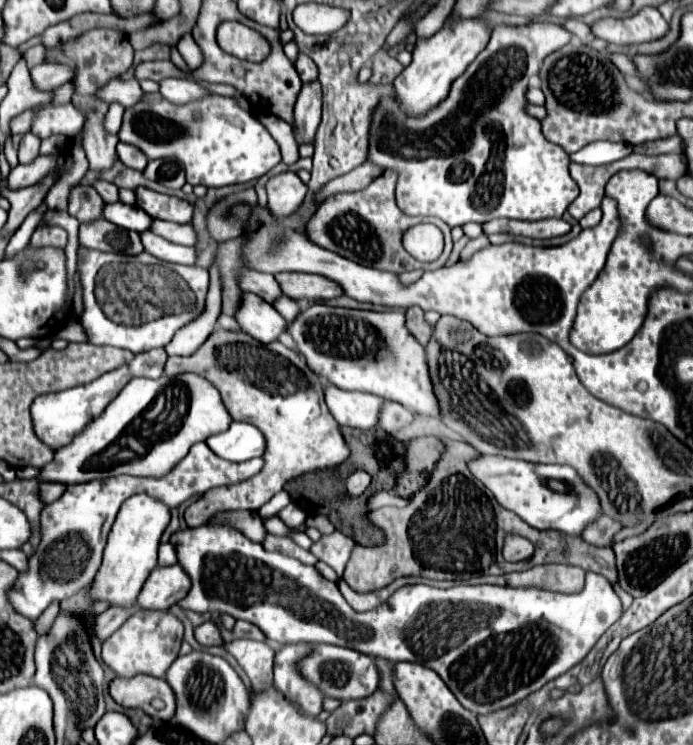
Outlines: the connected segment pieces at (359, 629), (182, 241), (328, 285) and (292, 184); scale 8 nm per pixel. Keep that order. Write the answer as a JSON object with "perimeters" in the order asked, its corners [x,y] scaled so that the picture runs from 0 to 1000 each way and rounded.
{"perimeters":[[[[309,702],[266,710],[251,715],[245,729],[254,734],[257,756],[266,758],[266,766],[277,777],[274,796],[257,809],[263,817],[286,823],[329,823],[338,831],[367,836],[378,844],[384,858],[407,866],[433,860],[476,863],[505,868],[537,882],[612,893],[635,903],[646,925],[652,925],[658,938],[681,957],[707,957],[736,949],[753,941],[762,930],[776,928],[791,914],[817,903],[848,879],[869,850],[898,826],[898,807],[883,785],[854,766],[846,769],[843,791],[825,799],[768,788],[742,791],[719,785],[661,785],[649,791],[629,791],[620,785],[586,785],[548,815],[514,823],[494,801],[485,783],[470,780],[453,761],[407,742],[381,740],[375,729],[361,726],[352,715],[341,713],[341,707]]],[[[222,294],[219,310],[225,315],[248,323],[248,326],[257,326],[257,329],[280,332],[286,326],[286,315],[283,315],[283,310],[280,310],[277,302],[257,302],[257,299],[242,299],[242,297]]],[[[398,366],[398,377],[407,385],[407,393],[421,401],[450,401],[470,404],[496,396],[491,383],[473,377],[473,372],[444,369],[444,366]]],[[[421,230],[392,238],[384,248],[387,256],[387,281],[398,294],[413,294],[424,289],[439,272],[444,251]]]]}

